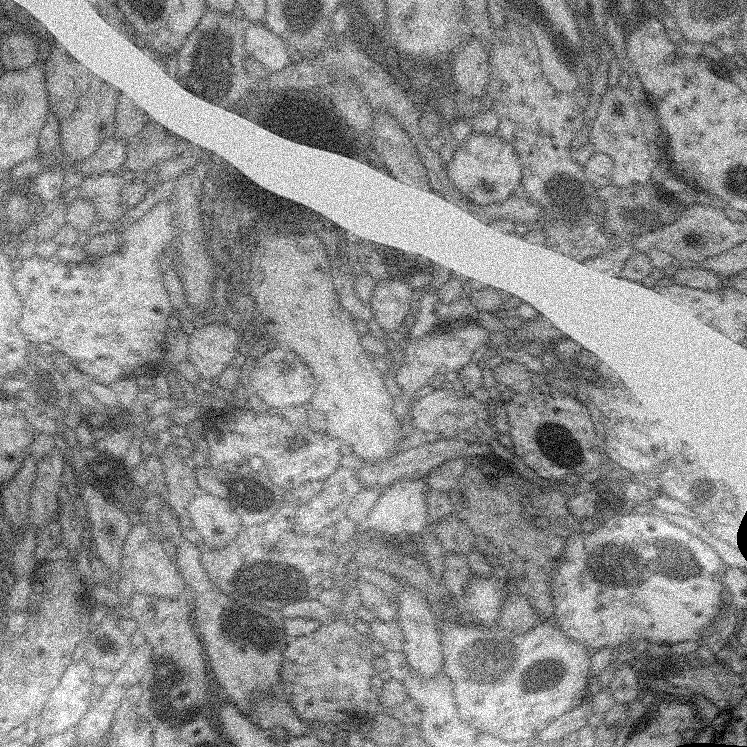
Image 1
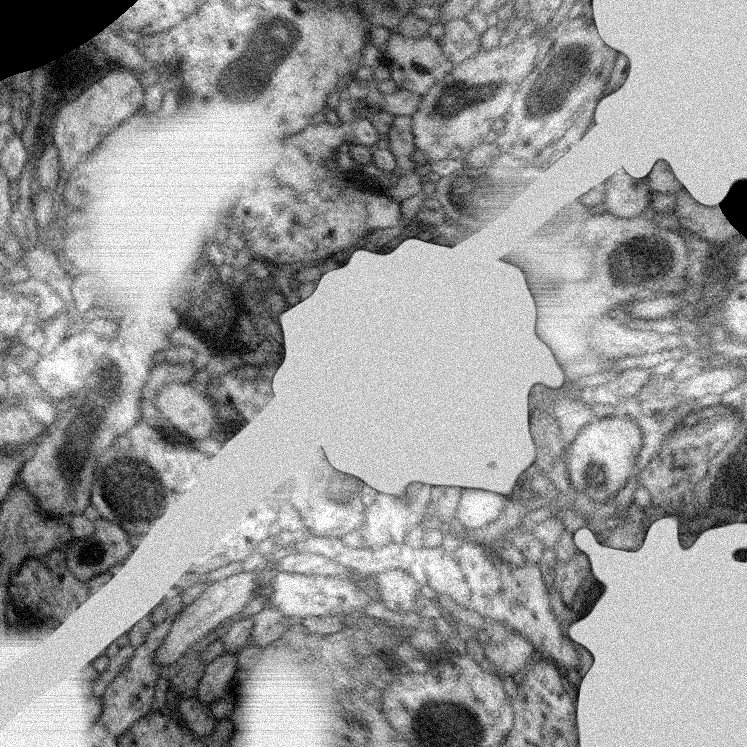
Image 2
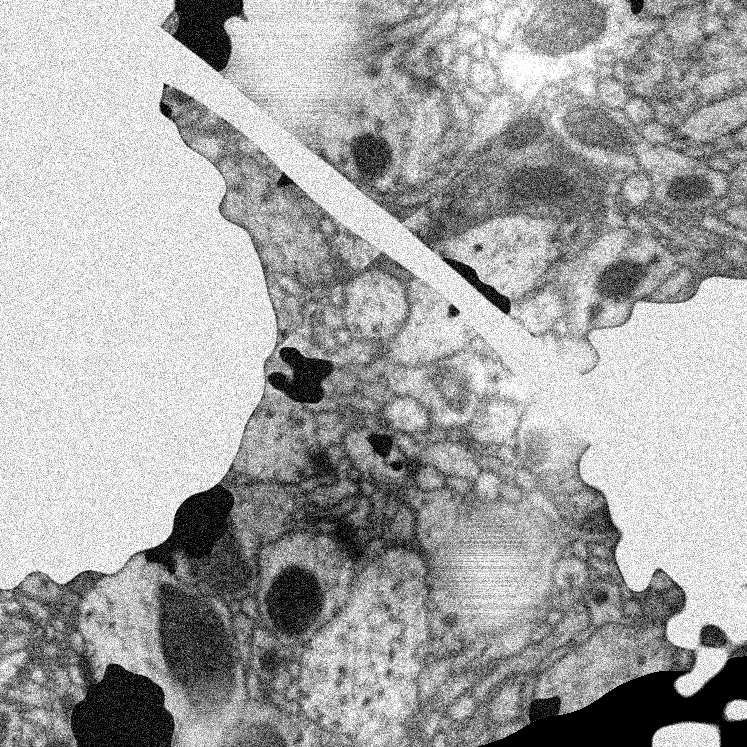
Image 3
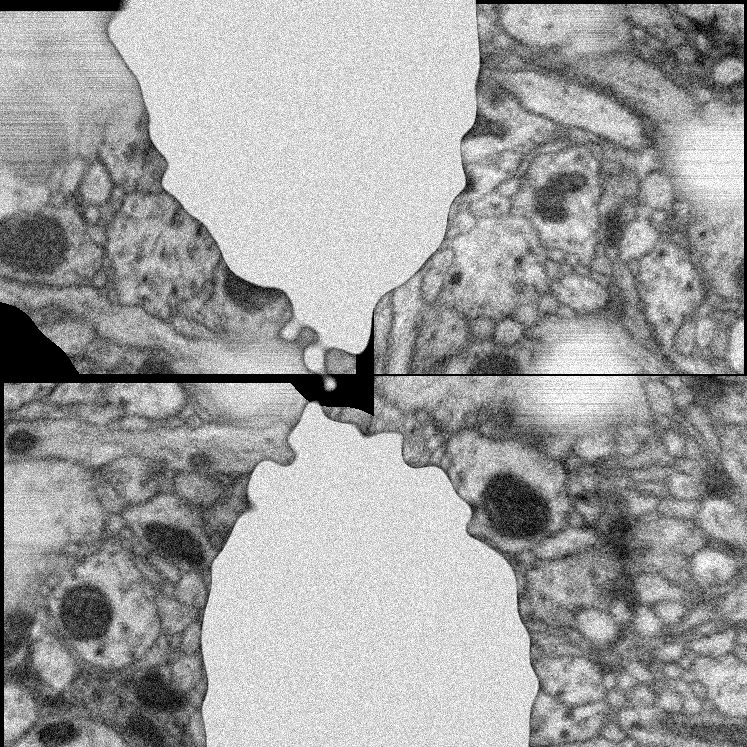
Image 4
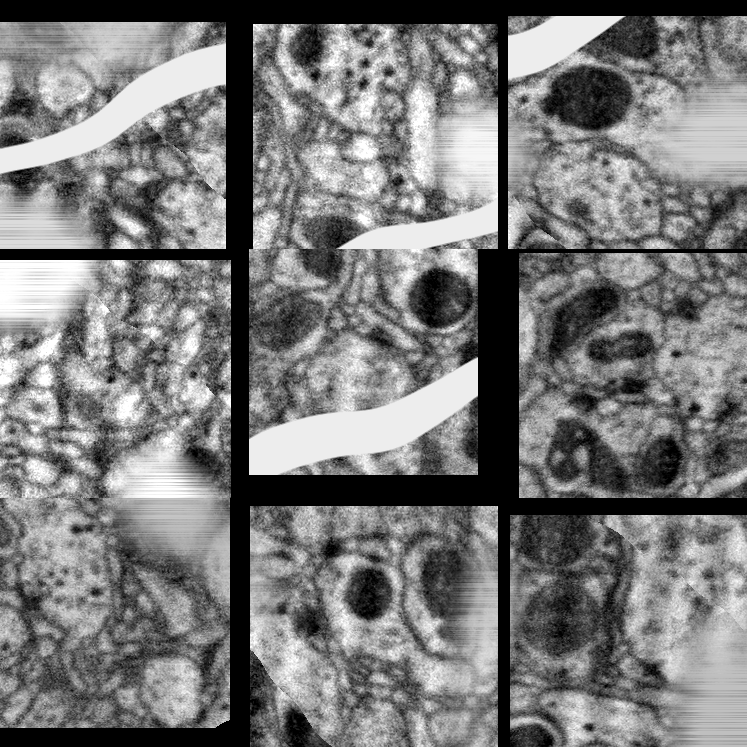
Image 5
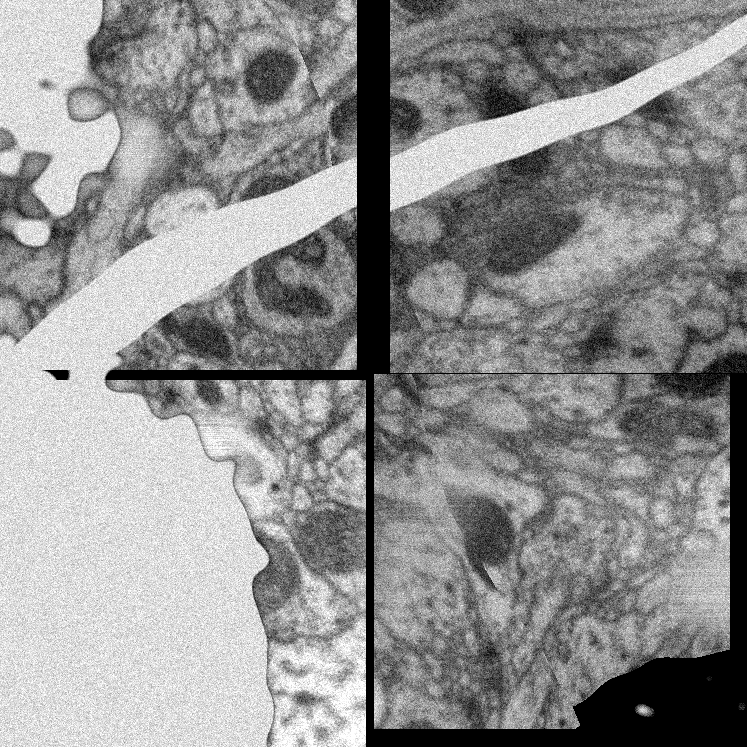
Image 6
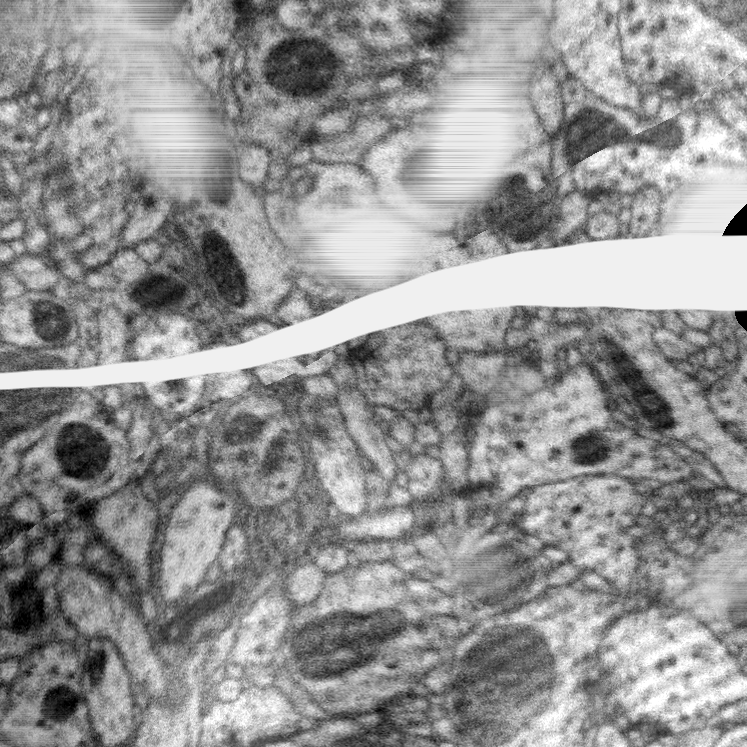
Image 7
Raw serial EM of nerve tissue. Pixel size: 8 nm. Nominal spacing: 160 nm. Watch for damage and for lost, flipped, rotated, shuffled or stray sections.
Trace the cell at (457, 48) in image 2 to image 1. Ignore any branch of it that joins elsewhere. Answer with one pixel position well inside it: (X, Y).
(19, 52)

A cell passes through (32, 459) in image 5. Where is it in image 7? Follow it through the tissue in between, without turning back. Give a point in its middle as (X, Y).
(37, 275)

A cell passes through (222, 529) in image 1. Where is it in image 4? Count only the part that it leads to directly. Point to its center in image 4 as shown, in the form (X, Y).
(640, 236)

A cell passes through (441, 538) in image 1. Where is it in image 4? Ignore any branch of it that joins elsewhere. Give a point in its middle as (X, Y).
(551, 329)

